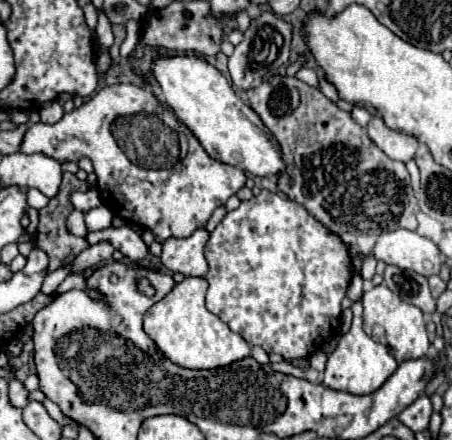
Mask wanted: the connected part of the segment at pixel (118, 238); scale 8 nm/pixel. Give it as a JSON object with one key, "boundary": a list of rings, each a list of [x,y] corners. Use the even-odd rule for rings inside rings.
{"boundary":[[[128,224],[118,226],[118,228],[108,226],[108,228],[98,230],[98,232],[88,232],[86,240],[90,244],[110,242],[116,250],[120,250],[132,262],[138,262],[138,260],[142,260],[148,254],[148,246],[142,242],[140,234],[136,230],[132,230]]]}

